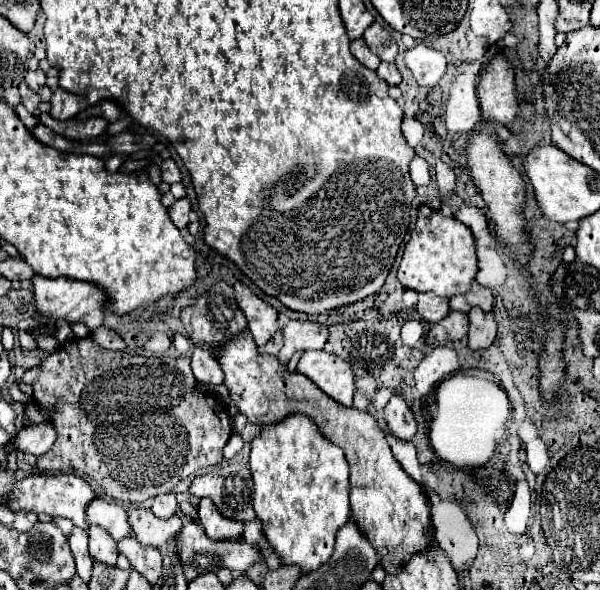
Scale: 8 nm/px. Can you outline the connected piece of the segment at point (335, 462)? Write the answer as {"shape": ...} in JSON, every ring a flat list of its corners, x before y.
{"shape":[[293,413,279,423,265,425,251,441,249,469,253,475,253,509,263,523,263,533,285,565,299,565,305,573,319,569,333,553,335,533,349,521,349,465,343,451,321,435,313,419]]}

